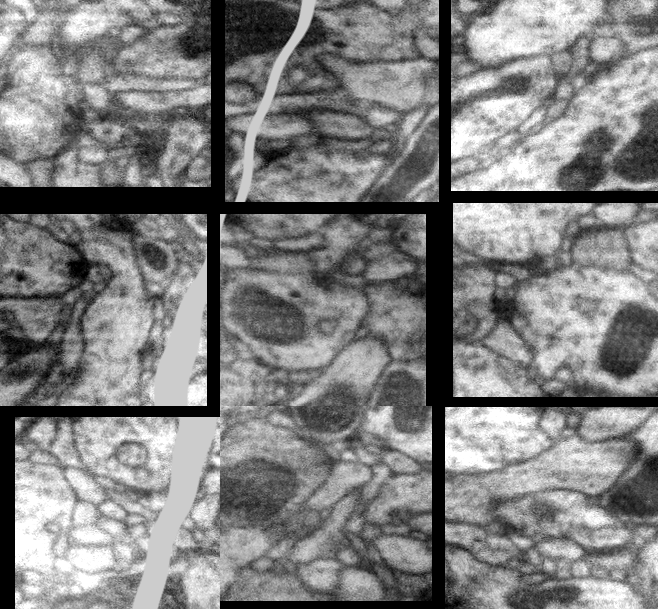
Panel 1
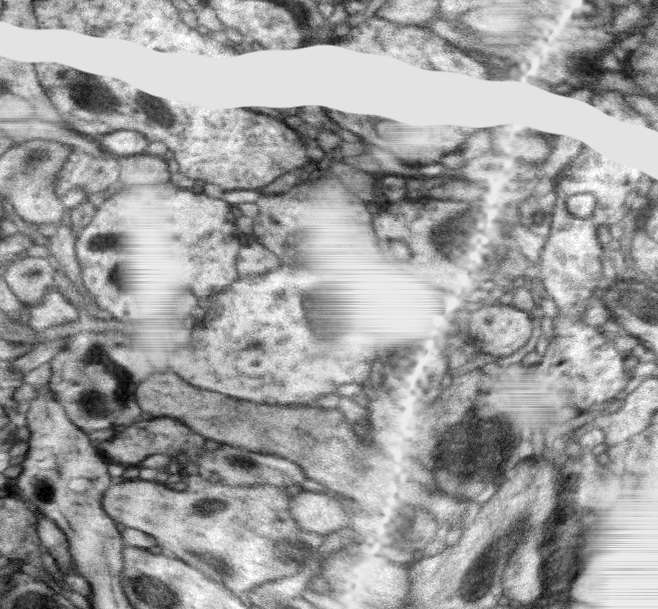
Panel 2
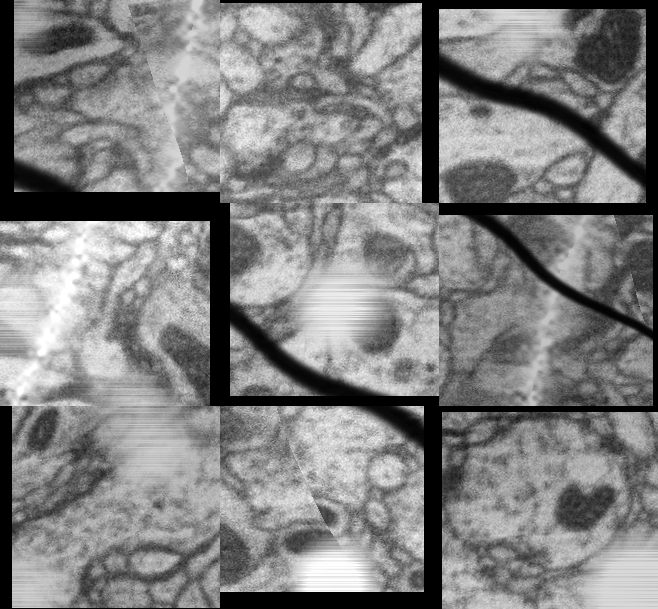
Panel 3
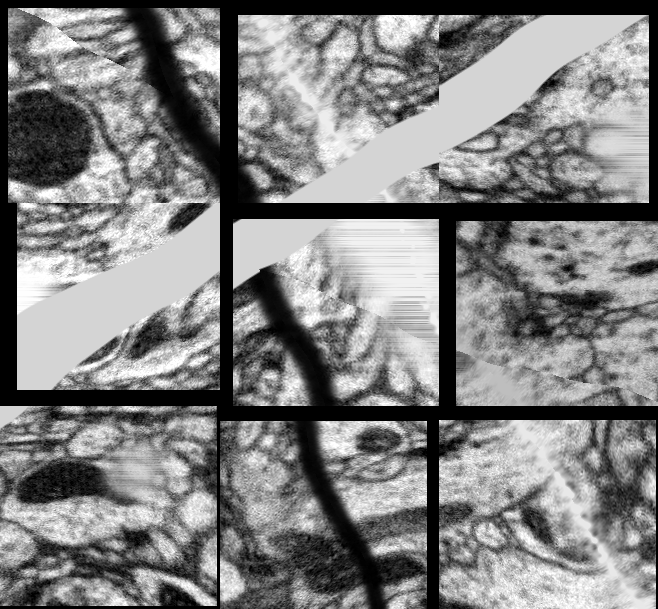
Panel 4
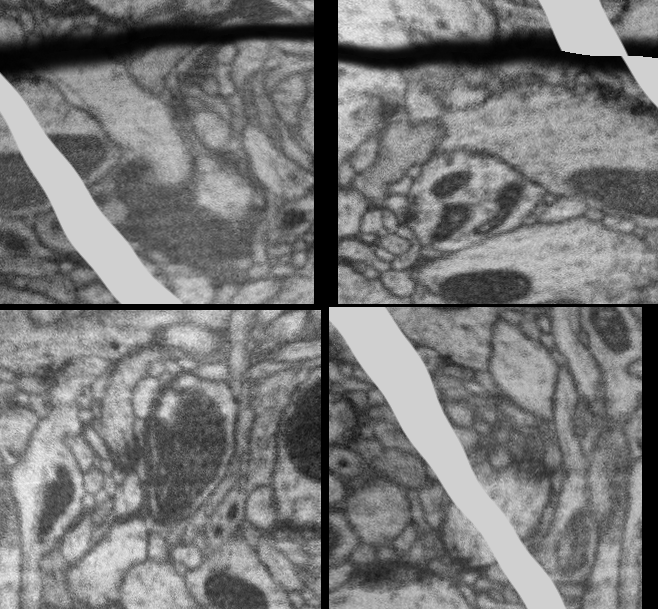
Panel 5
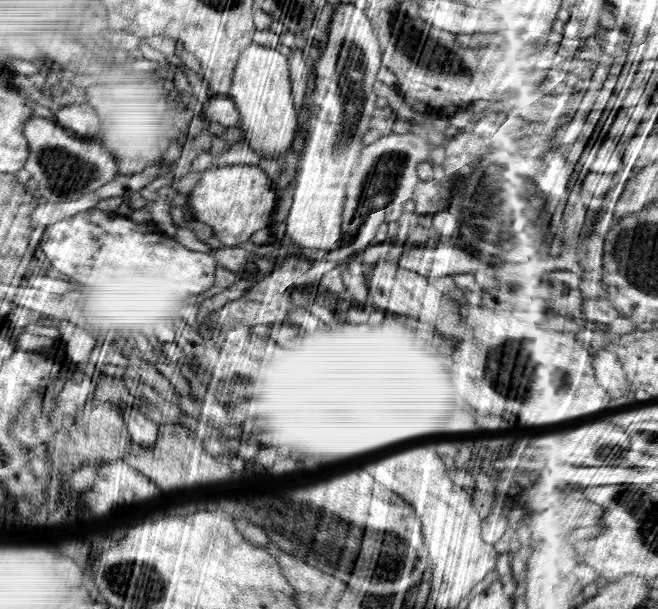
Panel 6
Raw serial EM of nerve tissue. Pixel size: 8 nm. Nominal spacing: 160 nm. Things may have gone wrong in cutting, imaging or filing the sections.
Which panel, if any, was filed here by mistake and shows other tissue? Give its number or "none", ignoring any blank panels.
none

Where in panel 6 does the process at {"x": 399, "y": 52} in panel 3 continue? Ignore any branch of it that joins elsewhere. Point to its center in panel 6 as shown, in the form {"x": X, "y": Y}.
{"x": 259, "y": 83}

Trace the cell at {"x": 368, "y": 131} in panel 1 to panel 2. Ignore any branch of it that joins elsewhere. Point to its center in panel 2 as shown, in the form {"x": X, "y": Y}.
{"x": 414, "y": 8}

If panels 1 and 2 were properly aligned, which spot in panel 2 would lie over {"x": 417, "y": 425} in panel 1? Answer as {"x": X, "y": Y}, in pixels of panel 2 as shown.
{"x": 312, "y": 364}

